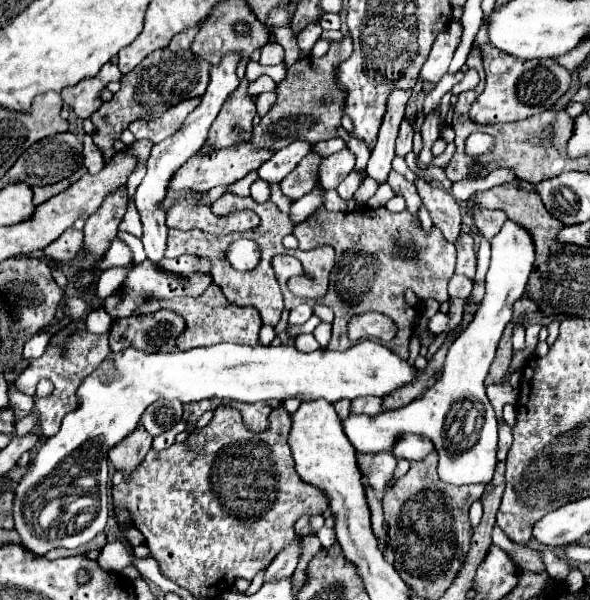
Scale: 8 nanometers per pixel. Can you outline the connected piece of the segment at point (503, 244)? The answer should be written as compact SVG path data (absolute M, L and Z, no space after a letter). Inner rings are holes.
M506 220L506 224L502 226L502 230L492 238L492 260L490 260L490 268L486 274L486 296L480 302L480 312L476 314L476 320L472 320L472 324L458 336L458 340L452 344L452 348L448 350L444 368L442 368L442 376L440 380L434 382L434 386L430 386L424 392L424 398L416 398L414 402L410 402L404 408L398 408L396 412L382 412L378 416L364 416L364 414L350 414L346 420L342 420L342 428L344 434L348 436L348 440L352 442L352 446L356 448L356 452L382 452L382 450L392 450L392 444L396 442L396 436L400 432L412 432L412 434L424 434L432 440L440 462L440 480L446 484L488 484L488 480L492 480L494 474L494 466L496 466L496 444L498 444L498 422L492 410L492 404L486 398L486 390L484 390L484 378L488 374L488 368L494 360L496 354L496 346L500 342L500 336L504 332L504 326L512 320L512 304L522 298L522 292L526 288L530 270L534 264L534 244L532 238L528 236L528 232L524 228L520 228L518 224L512 224L512 220ZM478 416L484 418L484 426L476 434L476 420Z

